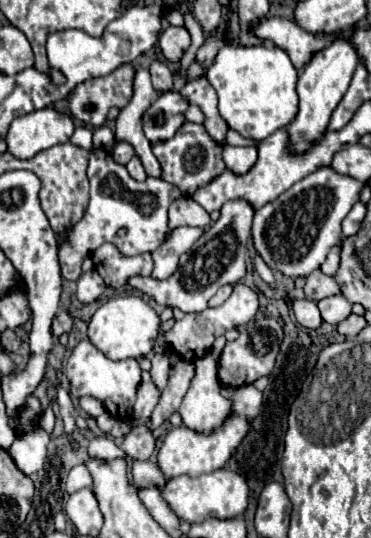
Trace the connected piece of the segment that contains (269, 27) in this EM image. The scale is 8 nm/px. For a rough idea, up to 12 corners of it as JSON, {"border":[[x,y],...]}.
{"border":[[264,18],[250,24],[256,38],[286,50],[302,70],[338,34],[312,34],[298,22]]}

